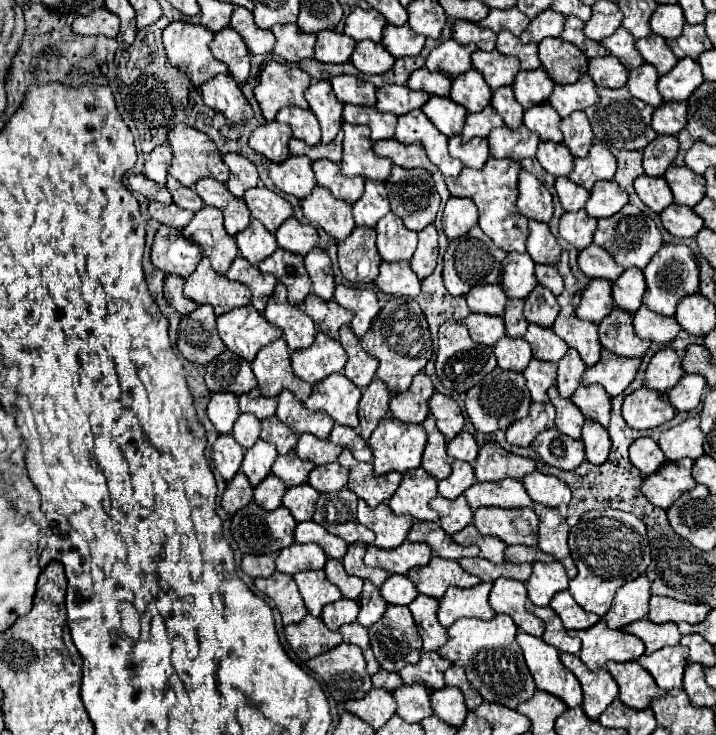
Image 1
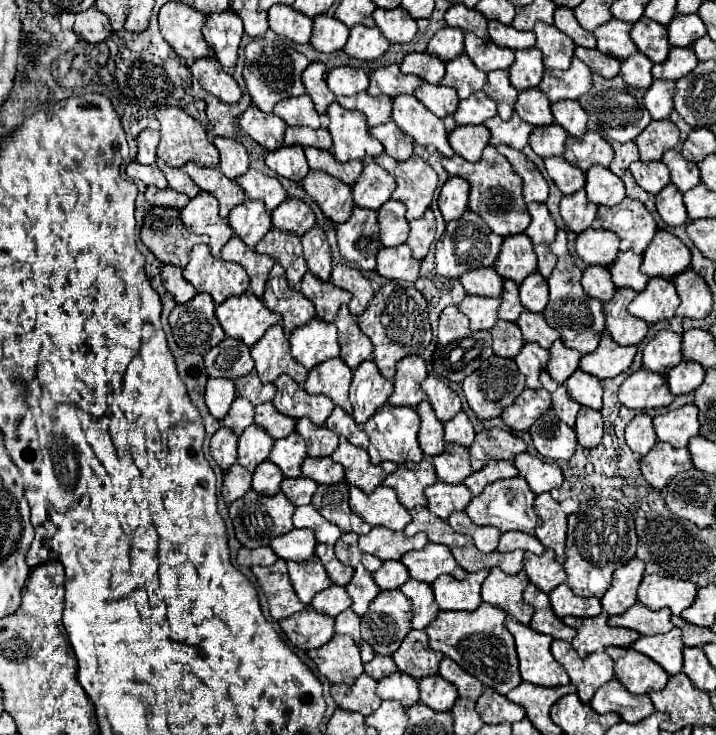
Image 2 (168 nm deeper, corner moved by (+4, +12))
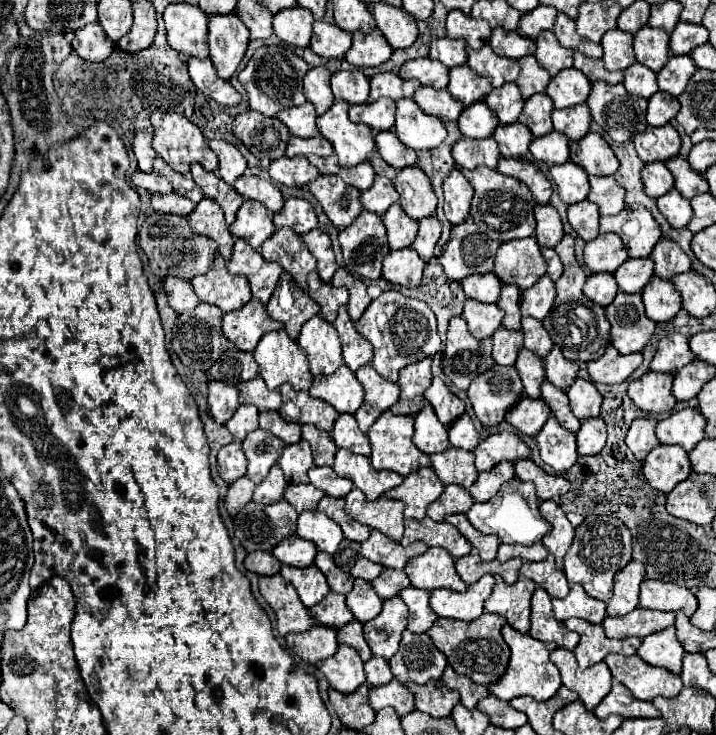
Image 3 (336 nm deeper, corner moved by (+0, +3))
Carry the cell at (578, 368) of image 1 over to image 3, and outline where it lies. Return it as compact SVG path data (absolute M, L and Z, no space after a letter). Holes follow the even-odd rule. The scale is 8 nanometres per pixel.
M553 347L551 353L543 359L545 361L545 371L547 371L547 381L553 383L559 389L569 389L579 373L579 363L573 363L563 357L559 347Z

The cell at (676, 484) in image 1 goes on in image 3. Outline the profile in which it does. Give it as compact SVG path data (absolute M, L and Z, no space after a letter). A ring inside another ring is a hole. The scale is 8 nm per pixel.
M659 445L643 461L643 473L653 489L669 493L677 483L689 477L689 455L679 445Z

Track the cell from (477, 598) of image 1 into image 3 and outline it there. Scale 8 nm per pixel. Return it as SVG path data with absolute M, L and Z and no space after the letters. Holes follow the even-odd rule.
M483 575L477 583L469 585L465 593L449 591L449 589L435 589L431 593L431 609L439 617L451 617L461 621L475 621L483 615L483 603L491 595L495 579L491 575Z

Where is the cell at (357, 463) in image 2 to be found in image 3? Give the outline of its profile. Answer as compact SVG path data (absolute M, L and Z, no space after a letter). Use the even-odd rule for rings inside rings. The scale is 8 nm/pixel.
M339 449L335 455L335 473L339 477L347 477L355 483L357 489L361 489L367 497L367 501L379 499L385 491L397 487L403 483L403 477L393 471L377 471L371 467L369 457L355 455L347 449Z

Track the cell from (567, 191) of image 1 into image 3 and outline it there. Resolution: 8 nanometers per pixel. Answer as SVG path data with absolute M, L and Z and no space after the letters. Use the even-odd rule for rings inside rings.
M567 161L563 165L549 167L549 173L551 173L553 181L557 183L559 197L563 199L563 203L571 205L571 203L579 203L579 201L587 199L589 181L587 181L587 175L583 173L583 169L579 169L577 165L571 165L571 161Z

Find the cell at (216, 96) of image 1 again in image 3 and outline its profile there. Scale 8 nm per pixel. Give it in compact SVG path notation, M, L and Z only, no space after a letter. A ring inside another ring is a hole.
M189 59L189 77L195 83L197 89L201 89L207 97L215 99L219 105L225 107L235 107L241 101L241 95L233 89L233 85L225 79L221 79L211 63L211 59Z

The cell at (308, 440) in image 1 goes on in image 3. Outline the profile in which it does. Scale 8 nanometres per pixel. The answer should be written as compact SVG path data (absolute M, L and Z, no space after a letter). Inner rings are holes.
M303 425L303 439L311 443L311 449L313 449L313 459L315 459L315 465L333 465L335 461L335 453L337 453L337 445L335 441L331 439L329 433L323 433L321 429L315 429L313 425Z

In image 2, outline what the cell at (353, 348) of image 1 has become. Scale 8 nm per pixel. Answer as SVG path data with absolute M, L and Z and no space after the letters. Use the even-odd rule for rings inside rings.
M341 306L335 316L335 326L339 328L339 346L345 364L355 370L361 362L373 356L371 340L359 330L357 318L351 316L347 306Z

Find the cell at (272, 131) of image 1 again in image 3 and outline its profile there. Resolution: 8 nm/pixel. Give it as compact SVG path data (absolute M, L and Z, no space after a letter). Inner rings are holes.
M255 111L237 115L233 121L233 133L255 157L269 161L285 155L285 147L291 137L287 125L279 123L277 117L263 117Z

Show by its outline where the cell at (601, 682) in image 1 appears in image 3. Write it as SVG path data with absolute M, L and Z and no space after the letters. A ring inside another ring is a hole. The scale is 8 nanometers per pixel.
M555 649L551 653L551 661L561 671L563 685L579 693L579 699L585 703L589 711L593 711L601 703L601 699L609 693L613 685L613 675L605 661L595 663L581 671L575 663L573 651L567 651L567 649Z

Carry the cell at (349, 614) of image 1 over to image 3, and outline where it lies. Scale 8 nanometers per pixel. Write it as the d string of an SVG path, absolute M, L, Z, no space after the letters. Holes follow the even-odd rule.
M333 591L319 605L313 605L311 613L319 625L327 625L327 627L335 627L335 629L353 621L353 613L345 605L345 595L339 595Z

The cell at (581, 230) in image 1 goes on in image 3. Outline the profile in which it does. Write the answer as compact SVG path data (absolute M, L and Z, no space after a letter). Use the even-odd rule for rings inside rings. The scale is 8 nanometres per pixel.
M585 199L581 203L573 203L567 211L567 217L583 241L591 241L599 235L599 211L591 201Z

